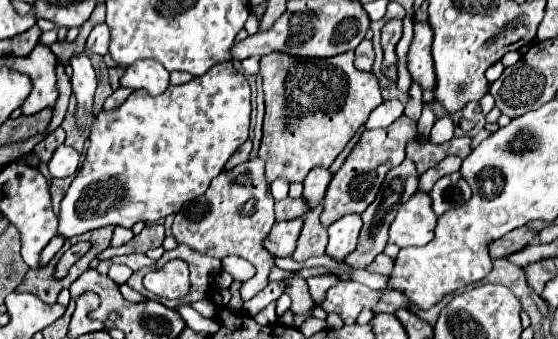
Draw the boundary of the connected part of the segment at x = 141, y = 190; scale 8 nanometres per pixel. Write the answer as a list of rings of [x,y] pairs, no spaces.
[[[218,64],[218,68],[210,68],[210,72],[206,72],[206,76],[196,76],[186,84],[178,84],[178,86],[168,86],[164,94],[160,96],[150,96],[146,90],[134,90],[132,96],[118,108],[110,110],[110,112],[100,112],[94,120],[92,132],[90,132],[90,148],[86,152],[86,160],[82,164],[82,168],[78,170],[76,178],[72,180],[70,188],[66,190],[66,196],[60,202],[60,214],[58,214],[58,236],[64,238],[72,238],[102,226],[124,226],[124,228],[132,228],[136,222],[158,222],[160,218],[166,218],[170,214],[176,214],[184,202],[194,200],[198,196],[202,196],[210,184],[210,180],[214,176],[218,176],[224,170],[224,164],[228,162],[228,158],[236,152],[236,148],[240,144],[244,144],[249,137],[250,126],[250,86],[246,76],[242,72],[238,72],[232,64]]]

